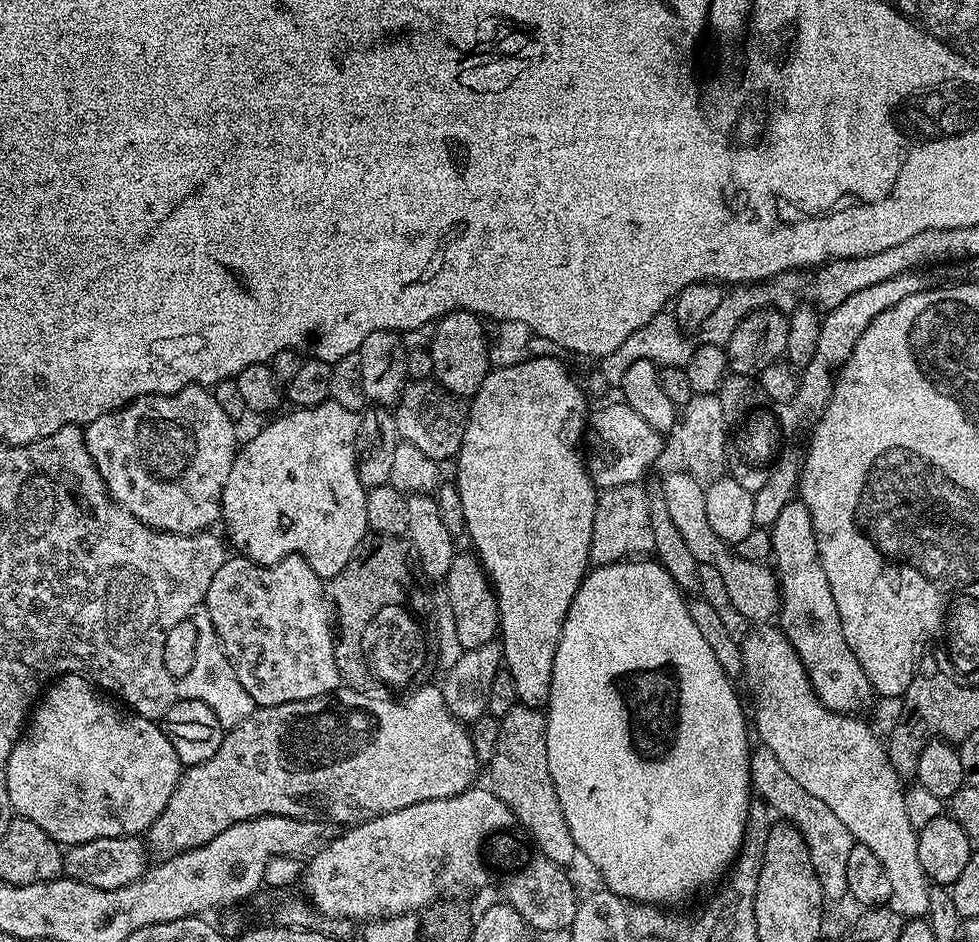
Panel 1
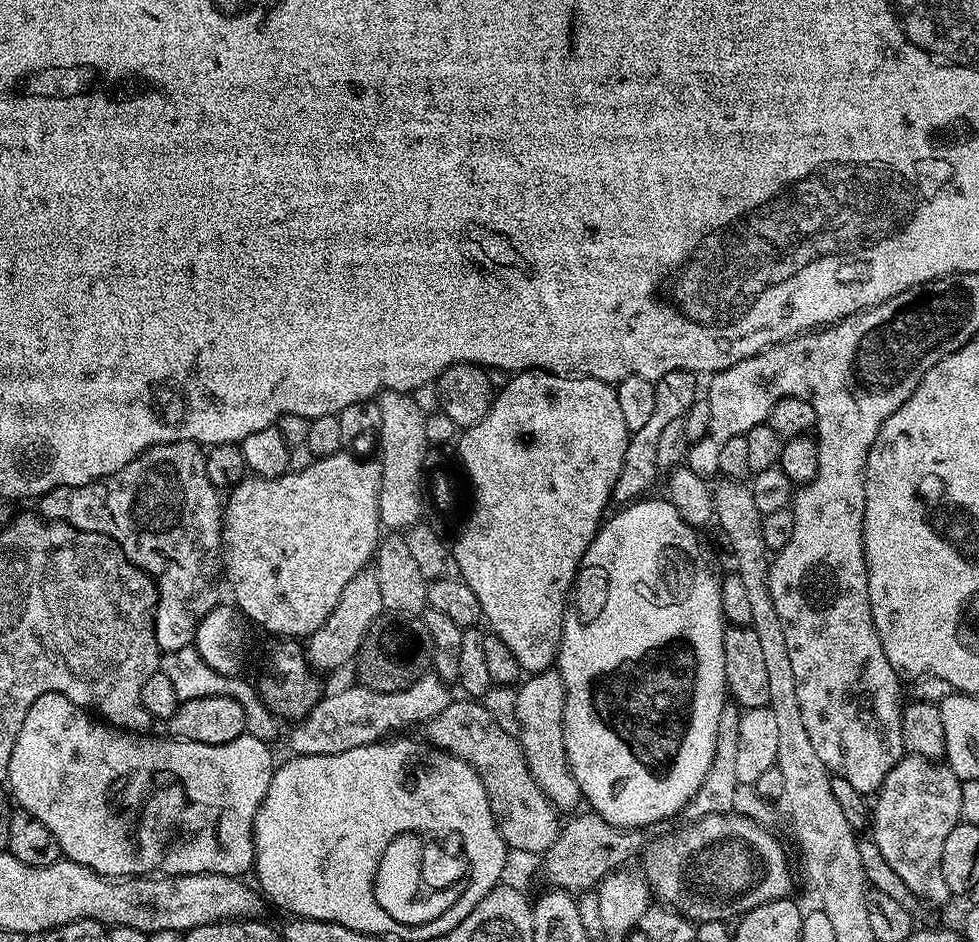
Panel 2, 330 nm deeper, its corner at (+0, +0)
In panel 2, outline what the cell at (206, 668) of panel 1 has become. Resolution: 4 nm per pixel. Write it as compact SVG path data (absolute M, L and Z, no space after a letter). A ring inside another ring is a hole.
M194 646L163 653L162 671L166 674L166 678L170 678L170 683L174 686L174 694L180 701L210 698L211 696L234 698L242 706L242 714L246 714L247 735L258 738L269 745L275 741L274 738L279 734L282 724L278 717L264 705L259 691L253 685L251 688L246 681L240 680L241 678L237 678L235 675L223 676L222 673L216 673L203 661Z

